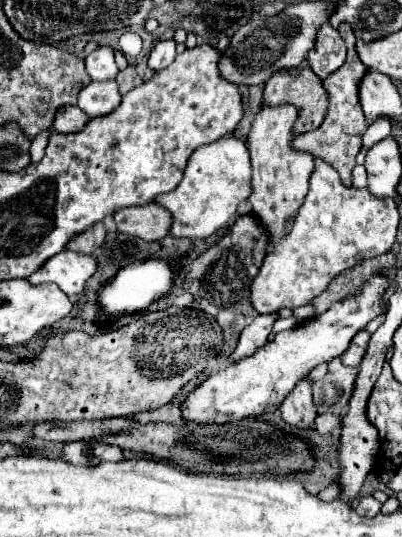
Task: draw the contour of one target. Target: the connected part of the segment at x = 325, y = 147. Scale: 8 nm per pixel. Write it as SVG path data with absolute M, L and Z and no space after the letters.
M343 24L343 26L339 26L339 32L343 34L343 38L347 42L347 62L339 70L335 70L335 74L331 74L323 80L323 88L325 88L327 98L329 98L325 120L317 130L293 138L291 148L309 152L315 158L323 158L325 162L331 162L331 166L335 166L335 170L341 174L341 182L345 186L351 186L351 170L357 164L355 158L361 150L361 136L367 130L363 110L359 106L359 96L357 96L359 78L363 78L367 68L363 66L363 62L359 62L359 56L355 54L355 36L353 36L351 26Z

